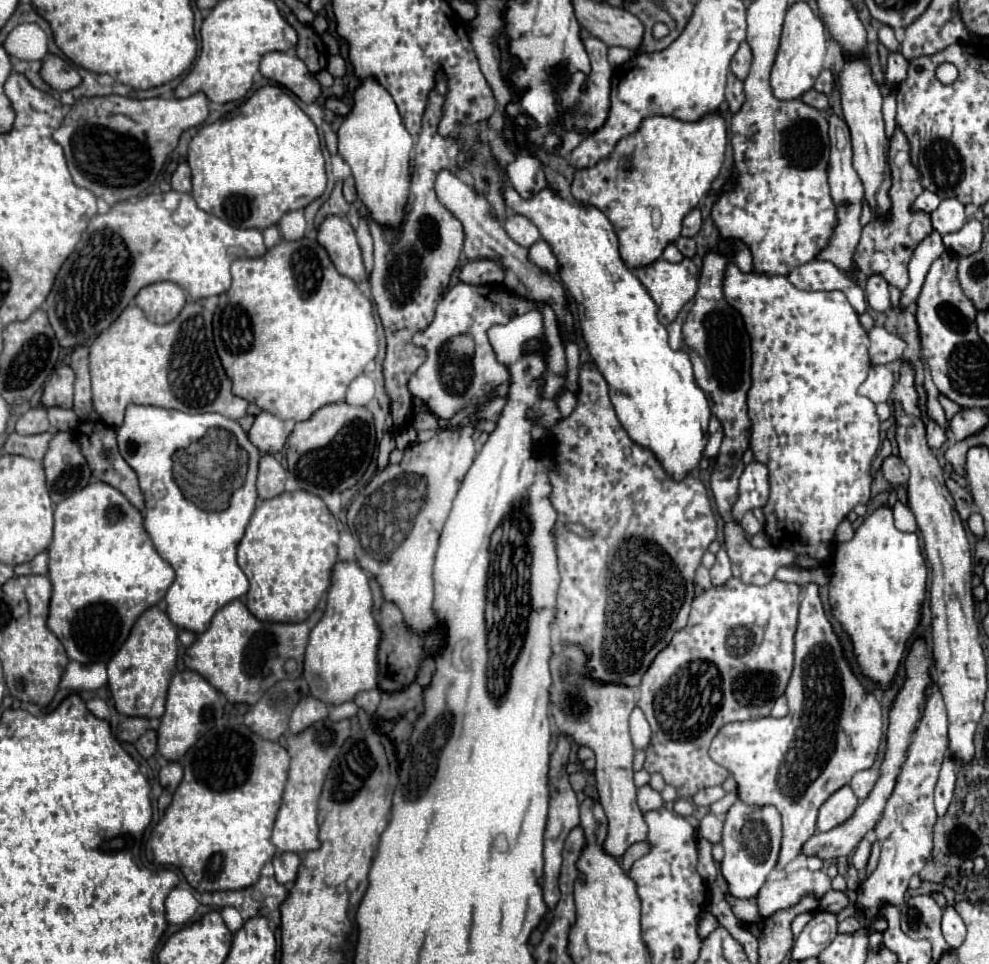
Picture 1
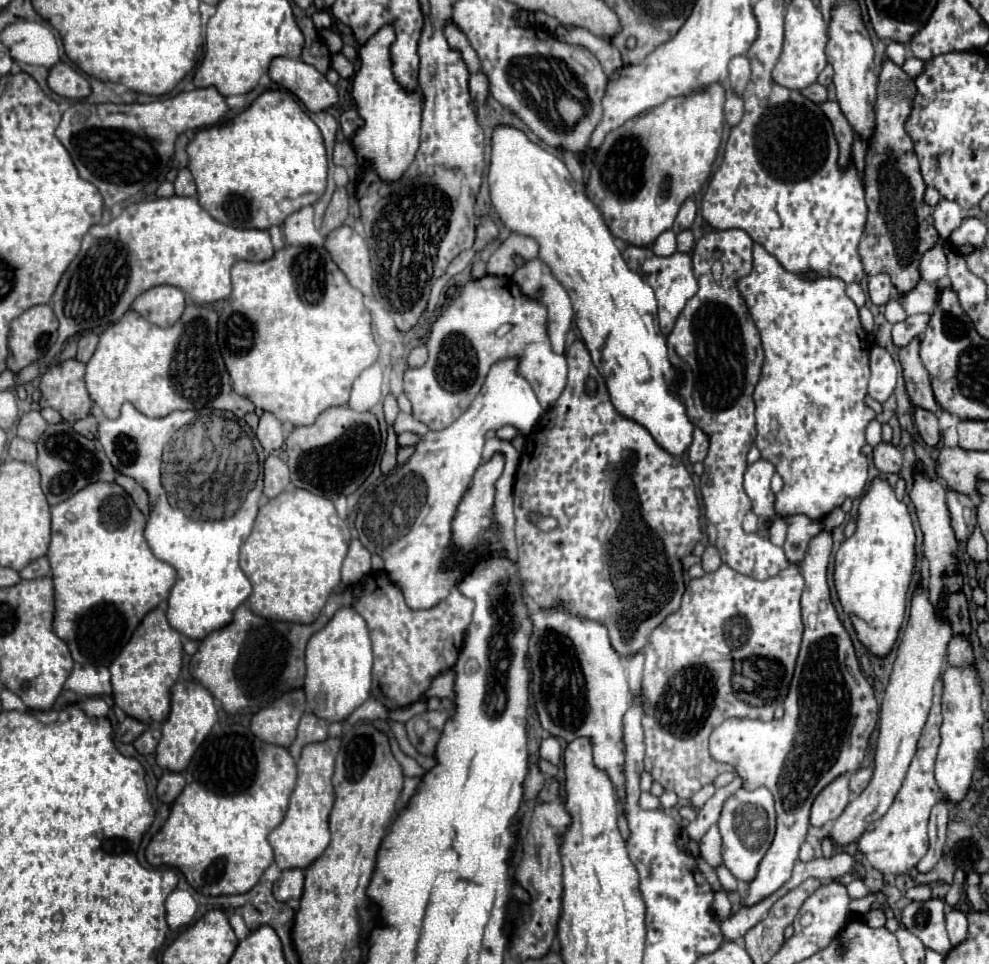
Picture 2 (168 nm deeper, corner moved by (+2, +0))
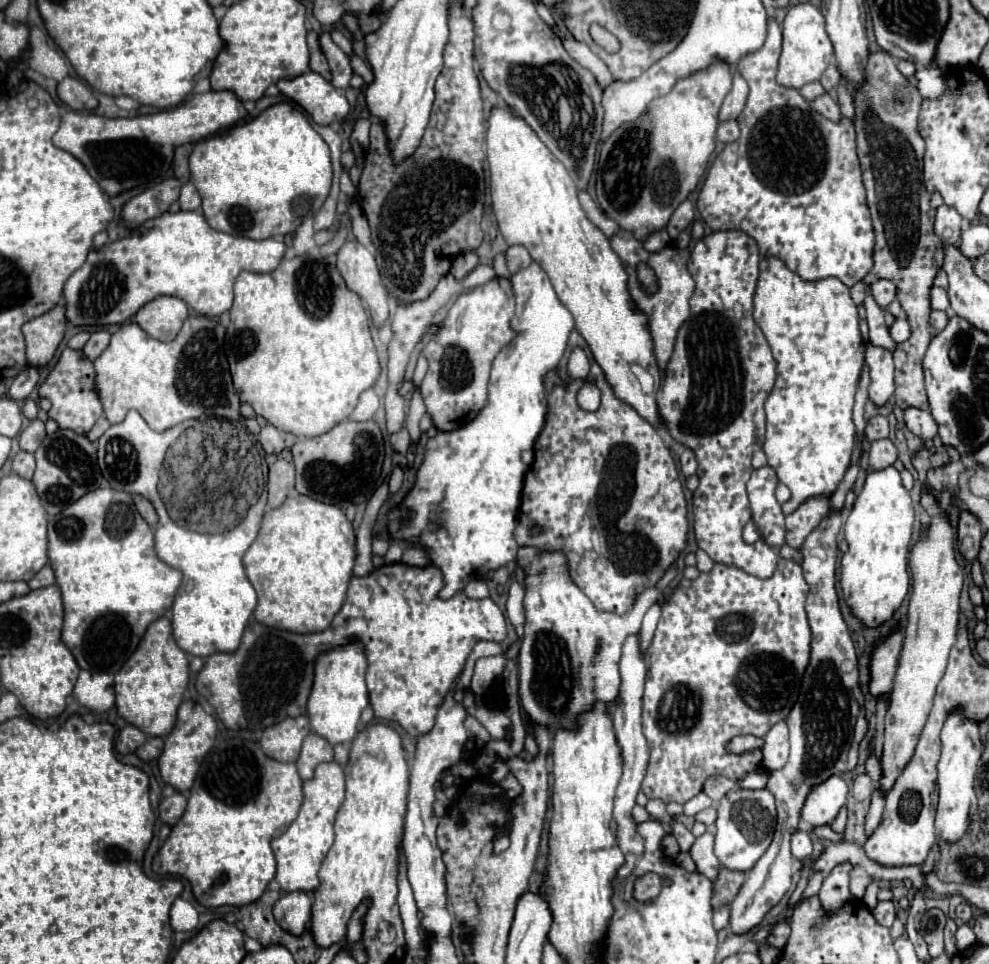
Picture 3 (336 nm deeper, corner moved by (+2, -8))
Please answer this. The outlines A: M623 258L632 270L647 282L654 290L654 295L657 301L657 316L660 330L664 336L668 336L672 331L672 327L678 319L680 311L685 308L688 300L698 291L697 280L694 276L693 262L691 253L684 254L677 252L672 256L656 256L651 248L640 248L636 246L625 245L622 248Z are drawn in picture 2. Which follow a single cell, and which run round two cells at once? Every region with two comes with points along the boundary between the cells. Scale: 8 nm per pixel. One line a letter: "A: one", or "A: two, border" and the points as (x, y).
A: one

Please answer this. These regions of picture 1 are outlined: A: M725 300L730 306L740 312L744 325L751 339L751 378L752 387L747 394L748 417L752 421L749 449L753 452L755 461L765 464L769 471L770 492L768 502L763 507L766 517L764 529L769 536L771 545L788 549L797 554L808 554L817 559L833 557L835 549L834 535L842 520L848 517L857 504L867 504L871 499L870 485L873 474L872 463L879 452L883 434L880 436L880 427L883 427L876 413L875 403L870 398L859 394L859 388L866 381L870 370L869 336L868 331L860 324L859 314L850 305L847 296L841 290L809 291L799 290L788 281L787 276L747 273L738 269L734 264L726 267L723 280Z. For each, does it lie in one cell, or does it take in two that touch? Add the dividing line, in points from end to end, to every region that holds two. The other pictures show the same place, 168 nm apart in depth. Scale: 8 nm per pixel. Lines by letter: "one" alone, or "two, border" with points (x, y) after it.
A: one

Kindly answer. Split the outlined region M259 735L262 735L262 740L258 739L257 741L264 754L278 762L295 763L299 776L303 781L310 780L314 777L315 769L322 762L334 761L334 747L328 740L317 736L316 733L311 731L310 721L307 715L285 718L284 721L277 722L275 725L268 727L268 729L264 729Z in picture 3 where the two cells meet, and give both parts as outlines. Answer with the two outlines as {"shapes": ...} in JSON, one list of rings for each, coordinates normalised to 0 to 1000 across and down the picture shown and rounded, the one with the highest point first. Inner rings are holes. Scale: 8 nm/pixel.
{"shapes":[[[[310,742],[291,744],[285,749],[267,756],[261,767],[267,782],[281,790],[298,791],[303,782],[307,766],[315,760]]],[[[316,759],[311,761],[306,768],[304,782],[298,790],[303,807],[308,810],[317,806],[319,798],[326,790],[338,789],[338,780],[339,777],[332,768]]]]}

